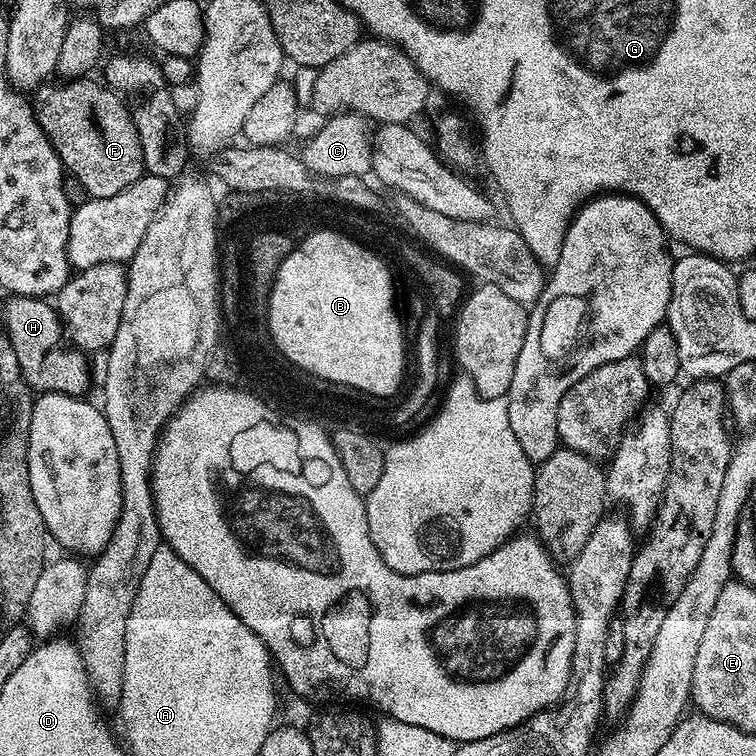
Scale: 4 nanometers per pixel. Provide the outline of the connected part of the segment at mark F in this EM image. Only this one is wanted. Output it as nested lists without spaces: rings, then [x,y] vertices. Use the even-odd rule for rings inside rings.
[[[81,78],[60,82],[57,88],[41,86],[35,89],[36,120],[52,144],[60,144],[60,163],[69,177],[82,182],[93,200],[114,198],[126,186],[145,175],[143,148],[133,113],[112,88],[99,79]]]

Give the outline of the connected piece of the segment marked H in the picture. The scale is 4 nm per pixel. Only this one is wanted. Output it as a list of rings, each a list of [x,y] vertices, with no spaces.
[[[12,296],[4,304],[4,323],[2,328],[8,334],[9,342],[17,355],[17,364],[20,367],[20,375],[27,387],[33,393],[43,394],[53,392],[54,394],[66,394],[67,396],[85,395],[92,376],[88,373],[89,357],[85,353],[66,346],[66,333],[64,325],[60,322],[60,313],[47,299],[33,298],[30,296]]]

